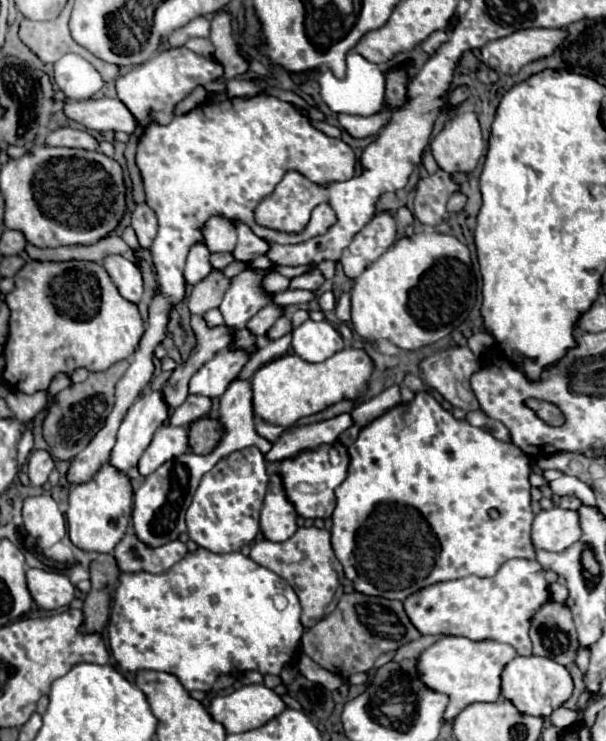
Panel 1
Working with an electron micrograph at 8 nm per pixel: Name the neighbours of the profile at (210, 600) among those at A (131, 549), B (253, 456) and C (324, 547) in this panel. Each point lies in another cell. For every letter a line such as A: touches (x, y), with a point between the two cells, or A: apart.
A: touches (156, 573)
B: touches (217, 553)
C: touches (300, 604)

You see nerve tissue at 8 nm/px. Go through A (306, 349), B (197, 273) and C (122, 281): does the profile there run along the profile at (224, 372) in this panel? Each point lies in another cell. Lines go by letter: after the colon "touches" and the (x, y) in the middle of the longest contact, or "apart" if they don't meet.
A: apart
B: apart
C: apart

